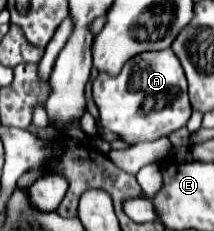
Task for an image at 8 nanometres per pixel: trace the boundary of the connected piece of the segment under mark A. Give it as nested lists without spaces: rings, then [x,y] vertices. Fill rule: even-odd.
[[[172,48],[142,52],[130,58],[116,76],[100,72],[92,82],[92,98],[98,106],[102,126],[120,134],[128,144],[168,136],[170,132],[182,128],[192,114],[184,70],[176,54],[172,54]]]

